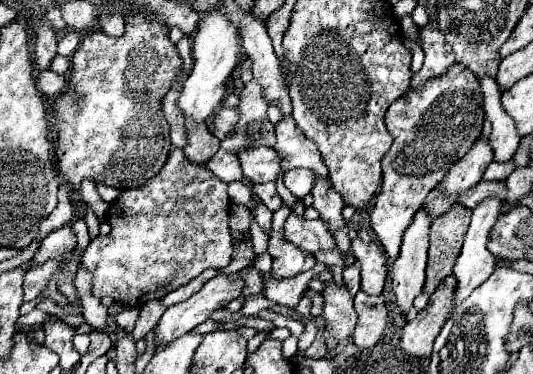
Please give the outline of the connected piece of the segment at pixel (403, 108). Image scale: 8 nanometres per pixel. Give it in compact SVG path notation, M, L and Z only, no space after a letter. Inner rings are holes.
M457 62L447 70L447 74L427 80L419 88L411 88L389 106L385 124L395 140L381 162L383 184L375 208L371 210L371 228L391 260L397 258L403 232L413 214L423 206L425 196L481 136L483 120L485 110L479 80Z

